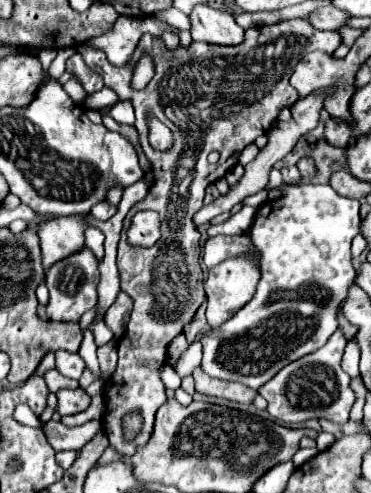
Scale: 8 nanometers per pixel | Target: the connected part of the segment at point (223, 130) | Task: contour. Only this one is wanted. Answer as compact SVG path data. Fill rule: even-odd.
M296 18L296 20L284 20L272 26L260 26L260 28L248 28L246 30L246 38L240 46L216 46L216 44L204 44L204 42L192 42L188 50L184 50L182 46L176 52L170 52L164 48L164 42L160 38L152 38L150 34L144 34L140 38L140 44L136 48L136 58L140 58L142 54L150 54L152 62L154 62L154 78L150 80L150 84L144 90L134 90L132 88L132 68L124 66L118 68L114 64L110 64L106 60L106 55L101 50L86 47L81 50L82 57L87 64L95 72L102 74L104 84L108 88L112 88L120 100L130 100L134 110L136 110L136 128L140 134L140 144L142 150L146 154L146 158L152 164L152 174L154 174L154 182L146 194L146 198L138 204L134 204L134 208L130 210L130 214L124 220L124 230L122 230L122 238L118 242L118 270L120 270L120 278L122 278L122 290L134 300L134 310L128 322L128 328L124 332L124 336L118 340L118 368L112 374L110 382L106 384L106 412L104 412L104 432L110 440L110 446L114 446L120 454L128 454L132 456L136 452L138 446L144 446L152 434L152 426L154 426L154 414L156 410L166 402L166 394L164 394L164 384L160 382L160 374L158 370L164 366L166 360L166 350L172 342L174 336L178 336L184 326L192 320L194 312L198 310L198 306L206 300L206 292L204 292L204 274L200 268L200 232L192 222L192 216L202 208L202 200L206 194L206 188L210 184L214 184L216 180L220 180L236 162L240 152L252 144L258 136L266 134L276 118L278 112L282 108L290 108L296 100L298 94L296 90L290 86L290 76L294 66L300 62L300 58L306 52L314 52L314 50L322 50L322 52L334 52L338 46L342 44L342 36L340 32L324 32L324 30L316 30L312 28L312 24L306 18ZM144 114L152 114L156 116L162 124L166 124L172 132L174 132L174 148L168 152L158 152L148 144L148 124L144 122ZM210 152L218 152L220 160L216 164L210 164L206 160L206 156ZM142 210L156 210L162 218L162 238L150 246L150 248L142 248L142 246L132 246L128 242L126 230L132 222L132 216L136 212ZM122 400L130 400L128 404L132 406L130 412L138 410L142 416L142 430L138 432L138 436L134 440L126 440L122 438L122 418L126 414L122 414Z

